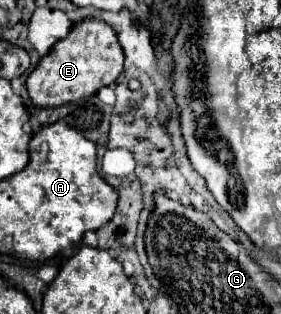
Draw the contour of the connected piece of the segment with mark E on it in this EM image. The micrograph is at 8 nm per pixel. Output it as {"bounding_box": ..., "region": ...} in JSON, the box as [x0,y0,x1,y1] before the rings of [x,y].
{"bounding_box":[26,18,124,108],"region":[[[88,18],[72,26],[70,34],[48,52],[26,80],[28,94],[38,108],[54,108],[96,94],[118,80],[124,68],[124,52],[118,36],[104,20]]]}

